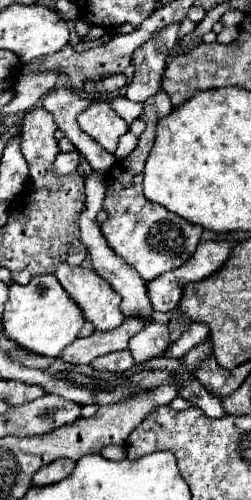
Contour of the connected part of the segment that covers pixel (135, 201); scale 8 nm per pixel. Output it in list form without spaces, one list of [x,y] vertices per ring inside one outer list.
[[[160,88],[142,106],[144,108],[142,108],[140,120],[146,124],[146,130],[142,132],[136,150],[128,158],[116,160],[116,164],[106,174],[108,186],[106,186],[104,210],[108,214],[108,220],[102,224],[102,234],[106,236],[108,246],[118,256],[122,256],[130,266],[134,266],[146,282],[150,282],[150,280],[158,278],[160,274],[168,272],[170,268],[178,268],[180,264],[184,264],[194,254],[204,228],[190,224],[188,220],[166,210],[164,206],[152,204],[150,200],[144,198],[142,170],[144,170],[146,156],[154,144],[154,126],[160,116],[170,114],[172,104],[170,104],[170,96]]]

